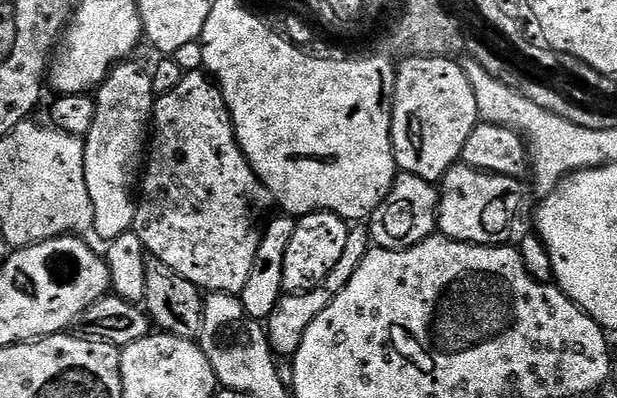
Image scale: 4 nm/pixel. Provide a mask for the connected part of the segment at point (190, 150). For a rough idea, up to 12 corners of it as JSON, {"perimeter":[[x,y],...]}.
{"perimeter":[[219,84],[155,101],[131,231],[239,294],[270,190]]}

